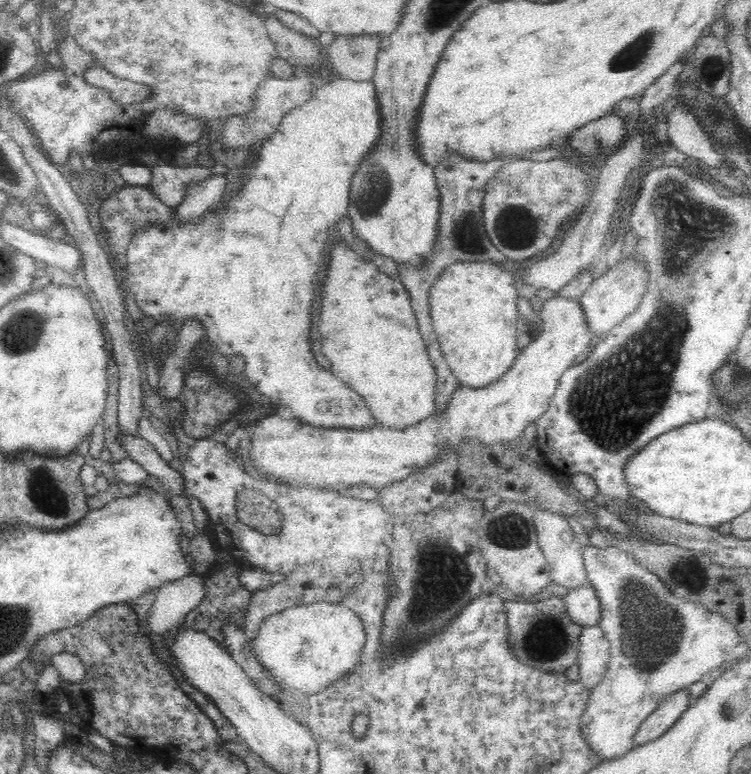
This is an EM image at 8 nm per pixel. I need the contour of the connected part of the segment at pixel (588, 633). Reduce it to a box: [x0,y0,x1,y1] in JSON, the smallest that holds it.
[578,625,611,689]

